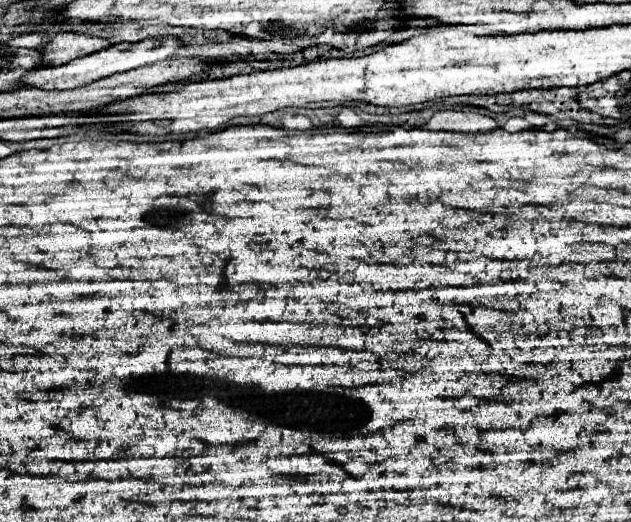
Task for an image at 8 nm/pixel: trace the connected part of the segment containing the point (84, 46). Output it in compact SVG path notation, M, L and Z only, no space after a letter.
M57 33L43 49L41 49L41 65L55 67L65 65L71 59L95 53L109 47L107 39L85 35L85 33Z

